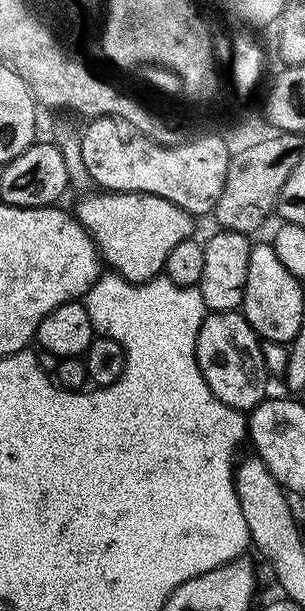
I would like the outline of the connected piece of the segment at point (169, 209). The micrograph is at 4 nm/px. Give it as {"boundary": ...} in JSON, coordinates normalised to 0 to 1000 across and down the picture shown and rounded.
{"boundary":[[[433,314],[315,316],[262,327],[246,355],[295,381],[334,430],[357,432],[367,444],[430,463],[469,463],[525,450],[554,409],[636,385],[636,355],[551,326]]]}

